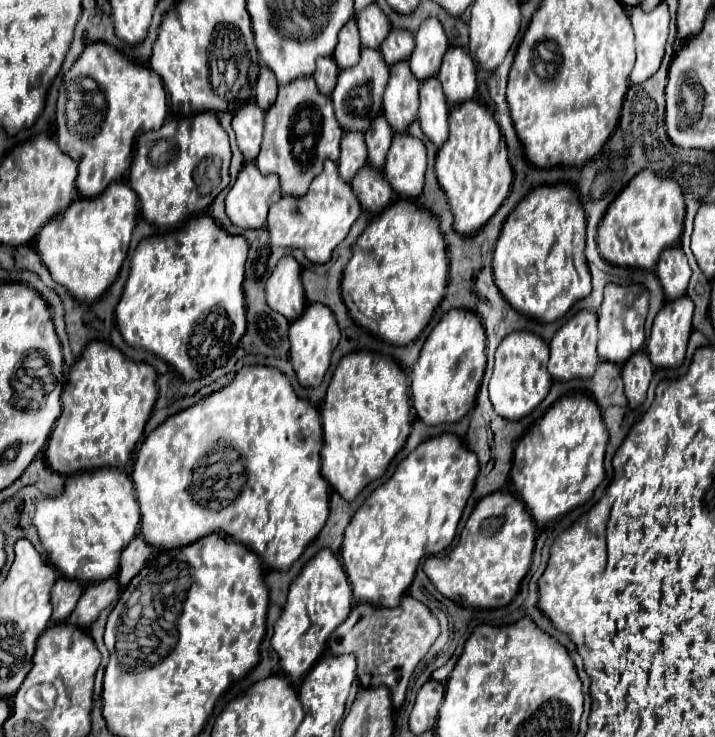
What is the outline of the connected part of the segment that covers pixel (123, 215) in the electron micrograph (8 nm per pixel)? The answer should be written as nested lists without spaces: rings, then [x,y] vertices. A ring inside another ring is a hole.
[[[122,181],[112,183],[100,197],[74,201],[64,213],[56,215],[36,237],[36,251],[40,253],[40,259],[48,267],[52,279],[60,283],[66,291],[72,291],[72,295],[78,301],[88,301],[88,303],[98,301],[116,281],[118,271],[128,255],[132,229],[136,225],[136,215],[138,215],[138,197],[132,191],[132,187]]]

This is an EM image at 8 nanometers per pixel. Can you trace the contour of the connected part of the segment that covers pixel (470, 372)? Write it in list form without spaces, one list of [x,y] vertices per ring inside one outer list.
[[[466,309],[448,311],[428,335],[420,357],[412,371],[412,405],[416,415],[426,425],[460,421],[476,403],[476,393],[486,367],[486,331],[476,317]]]

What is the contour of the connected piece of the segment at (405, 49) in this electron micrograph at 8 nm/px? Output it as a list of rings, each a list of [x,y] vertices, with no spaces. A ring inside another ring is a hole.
[[[392,29],[390,35],[384,39],[380,51],[384,55],[384,61],[388,65],[394,65],[398,61],[408,61],[412,55],[412,49],[416,47],[414,35],[402,29]]]

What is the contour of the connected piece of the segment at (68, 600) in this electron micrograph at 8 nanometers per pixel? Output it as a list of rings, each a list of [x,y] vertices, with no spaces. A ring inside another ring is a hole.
[[[60,577],[52,589],[52,623],[64,623],[70,613],[76,609],[76,603],[82,595],[82,587],[78,581],[70,581],[66,577]]]

